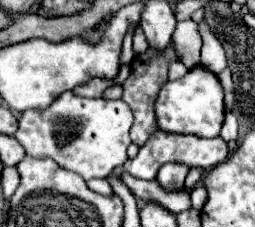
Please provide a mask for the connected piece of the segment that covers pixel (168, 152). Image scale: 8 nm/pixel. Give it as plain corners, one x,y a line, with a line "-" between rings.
156,130
148,142
140,148
138,156
134,160
130,160
128,172
136,178
142,180
156,180
156,172
160,170
160,166
168,164
168,162
178,162
178,164
186,164
188,168
202,168
202,170
210,170
214,166
218,166
224,158
228,156
228,146
226,142
216,136
216,138
200,138
200,136
180,136
180,134
166,134

